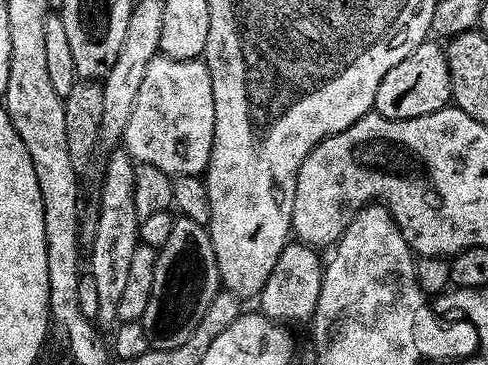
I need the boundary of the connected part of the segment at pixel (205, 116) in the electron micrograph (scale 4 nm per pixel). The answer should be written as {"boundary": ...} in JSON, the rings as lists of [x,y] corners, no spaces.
{"boundary":[[[156,54],[145,66],[145,79],[141,81],[141,90],[137,90],[137,102],[133,114],[123,131],[122,147],[127,149],[131,159],[141,164],[152,164],[172,177],[181,175],[199,176],[206,173],[209,154],[213,146],[213,82],[209,70],[202,59],[174,60],[162,54]]]}

